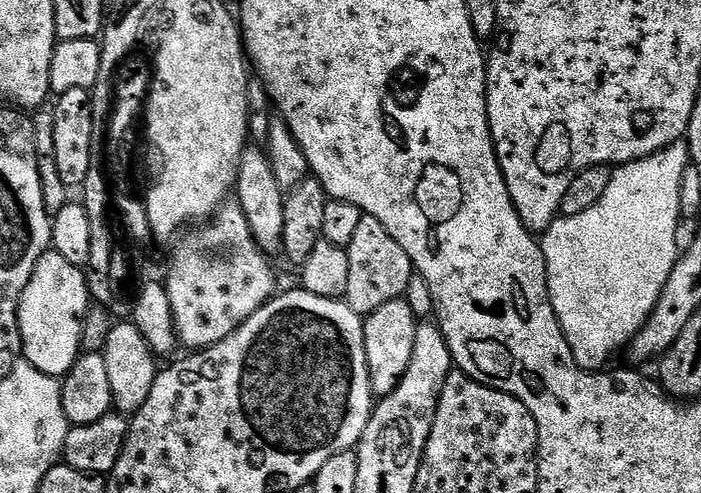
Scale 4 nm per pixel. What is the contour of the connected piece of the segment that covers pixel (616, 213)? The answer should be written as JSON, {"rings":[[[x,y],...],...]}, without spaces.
{"rings":[[[660,151],[632,163],[617,165],[613,171],[615,172],[614,178],[609,180],[604,192],[594,204],[580,212],[557,217],[541,235],[544,263],[548,268],[553,289],[558,290],[559,311],[562,313],[563,319],[570,322],[574,334],[578,334],[578,338],[582,338],[584,344],[589,346],[597,346],[596,344],[608,346],[611,338],[614,336],[616,336],[616,340],[624,340],[630,334],[630,330],[626,330],[626,328],[644,327],[652,314],[650,308],[657,307],[654,300],[656,300],[656,294],[658,294],[658,290],[660,290],[660,286],[662,286],[662,282],[666,278],[666,272],[668,272],[668,268],[672,264],[672,258],[670,258],[671,253],[666,250],[666,242],[656,242],[656,220],[662,220],[662,208],[684,207],[684,204],[678,200],[678,182],[684,176],[684,170],[681,170],[682,158],[678,154],[672,154],[674,153],[669,154],[667,151]]]}

